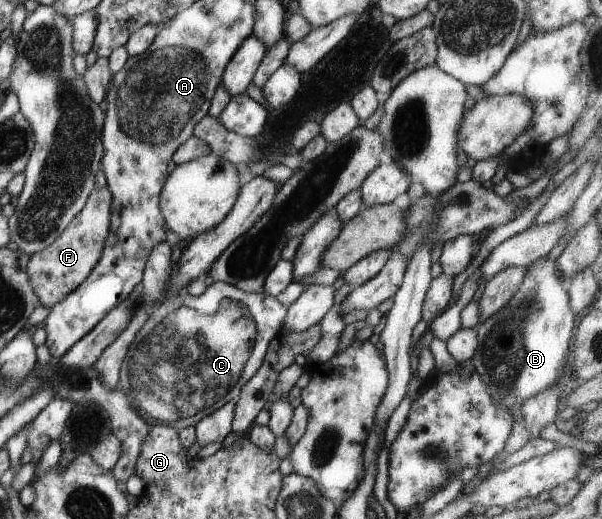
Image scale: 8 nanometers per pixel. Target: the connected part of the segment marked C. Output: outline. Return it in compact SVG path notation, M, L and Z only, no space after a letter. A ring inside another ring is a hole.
M213 281L197 296L186 291L174 294L150 314L131 341L122 359L119 387L148 425L166 424L176 433L180 428L195 426L202 417L225 403L236 403L241 387L262 365L268 342L281 328L287 311L286 306L262 290L245 292L221 281Z

